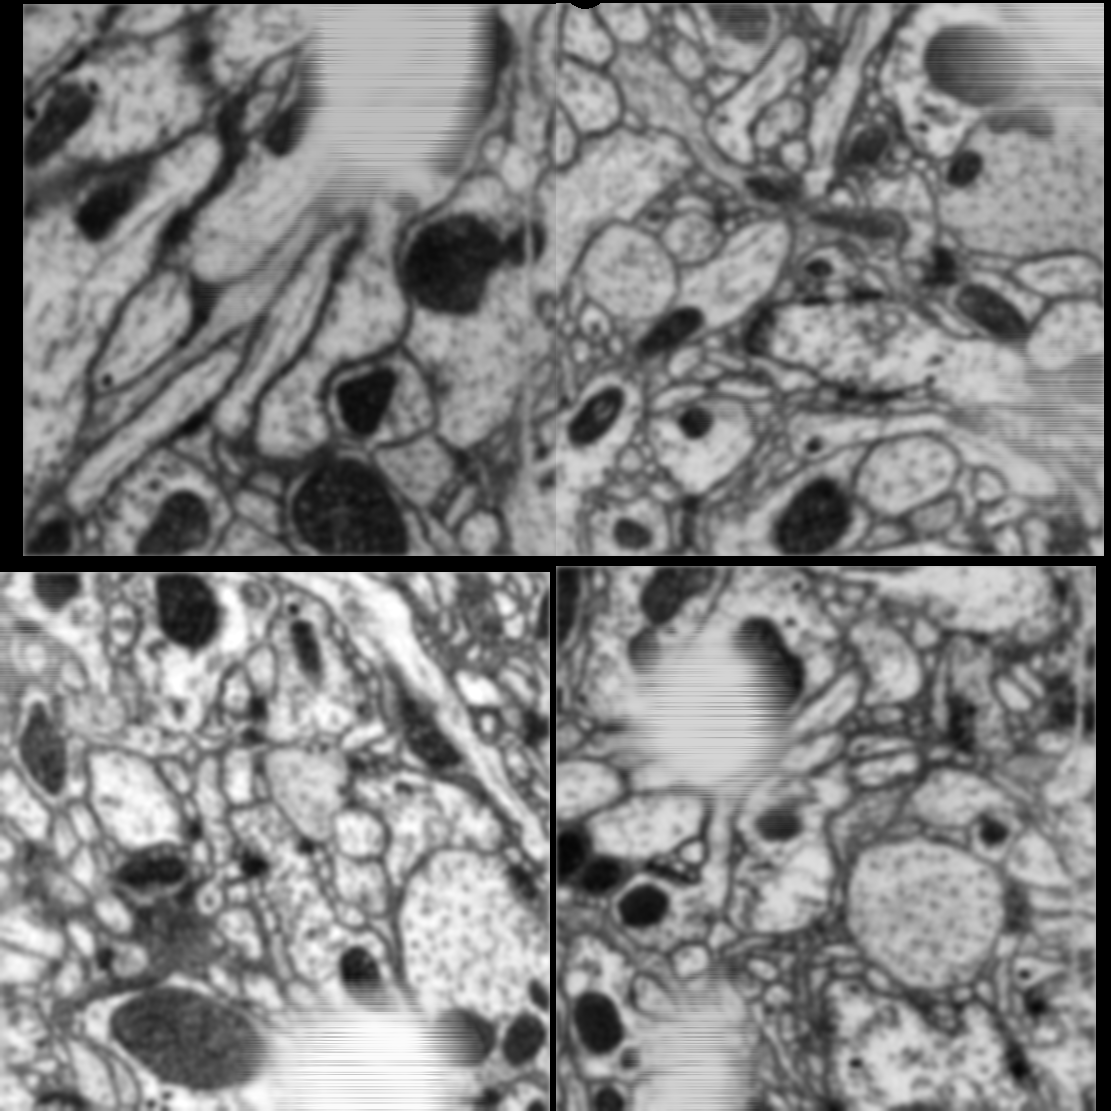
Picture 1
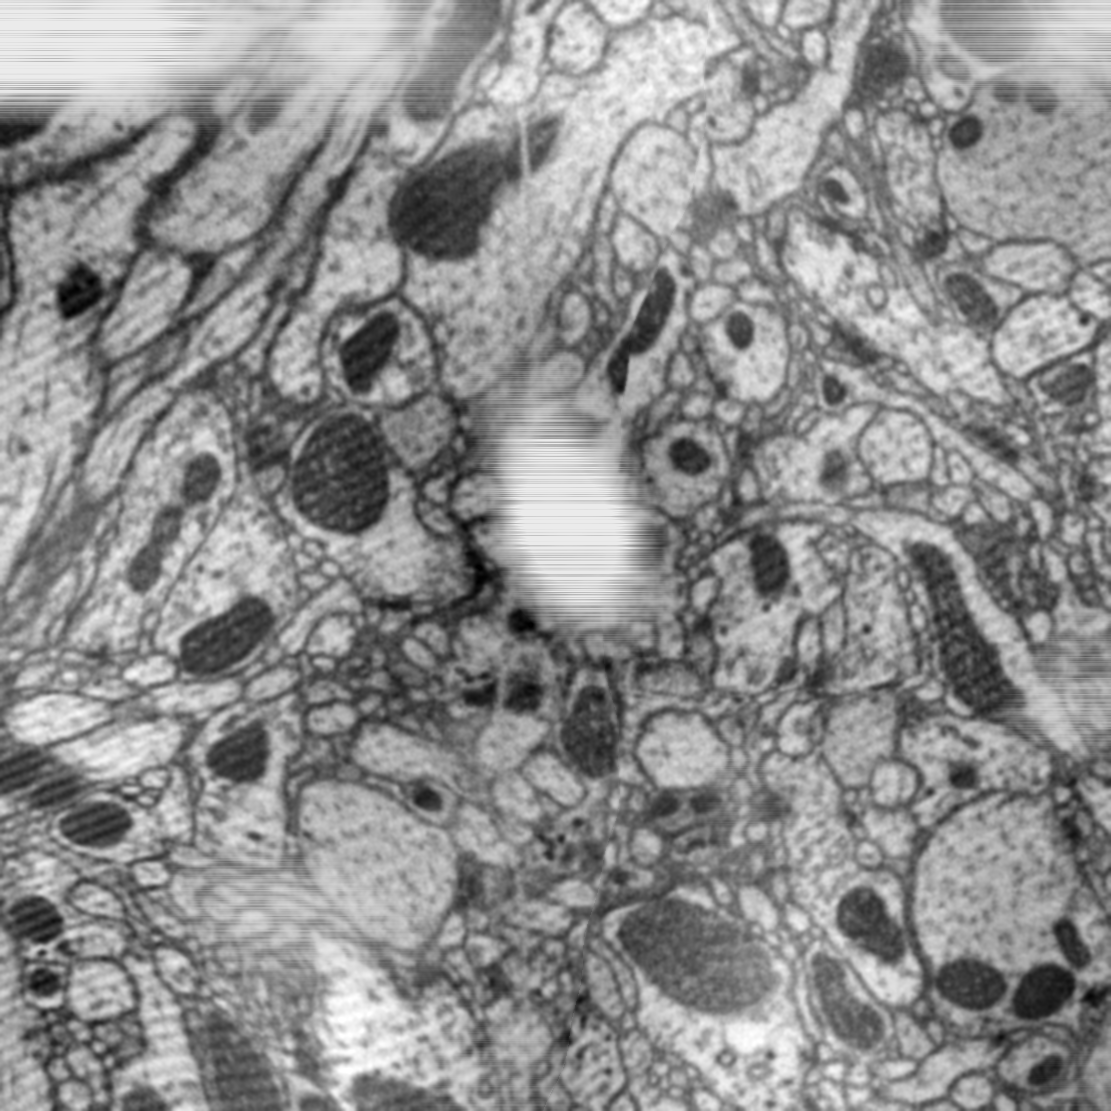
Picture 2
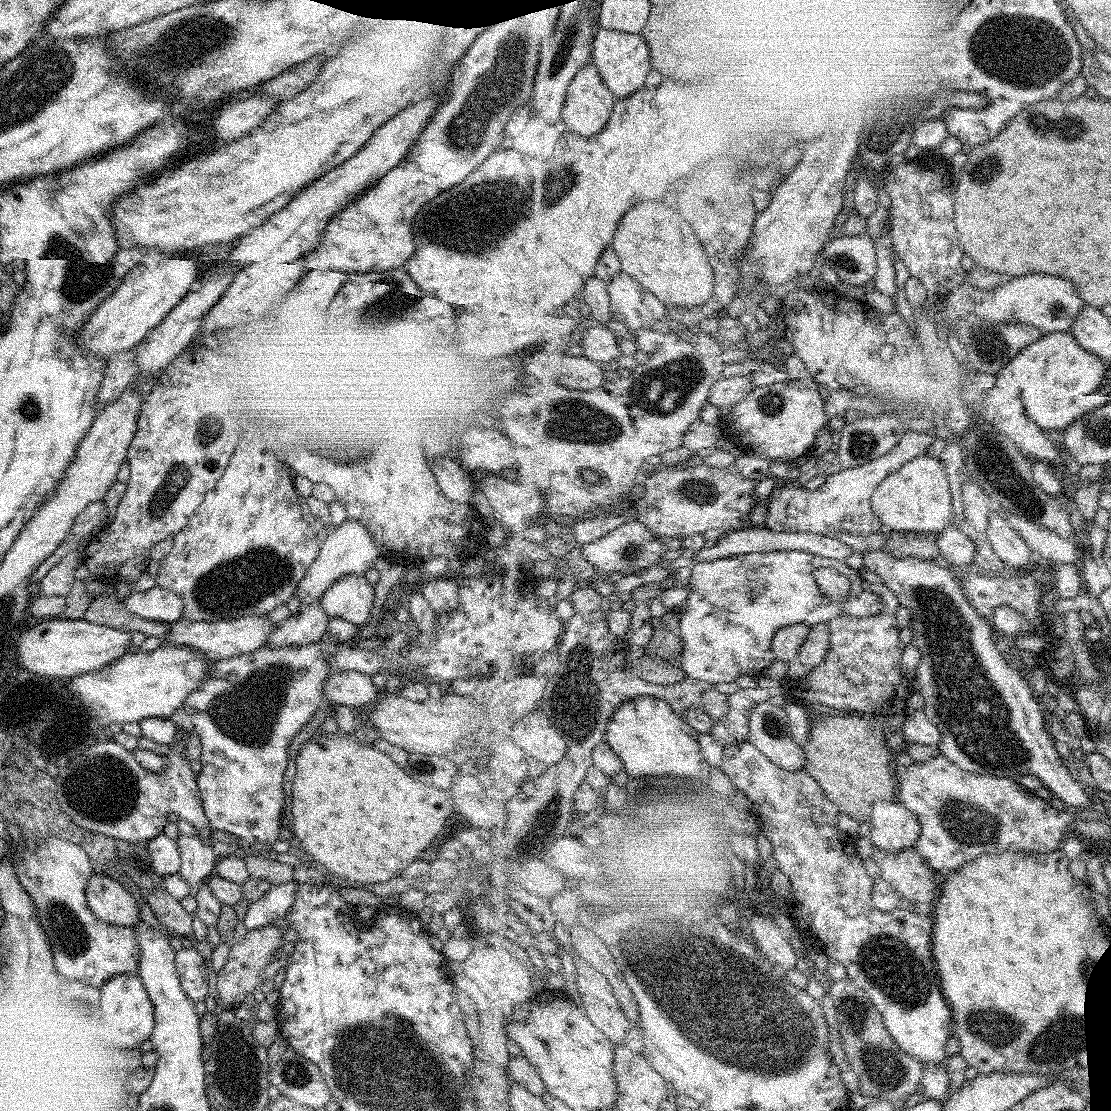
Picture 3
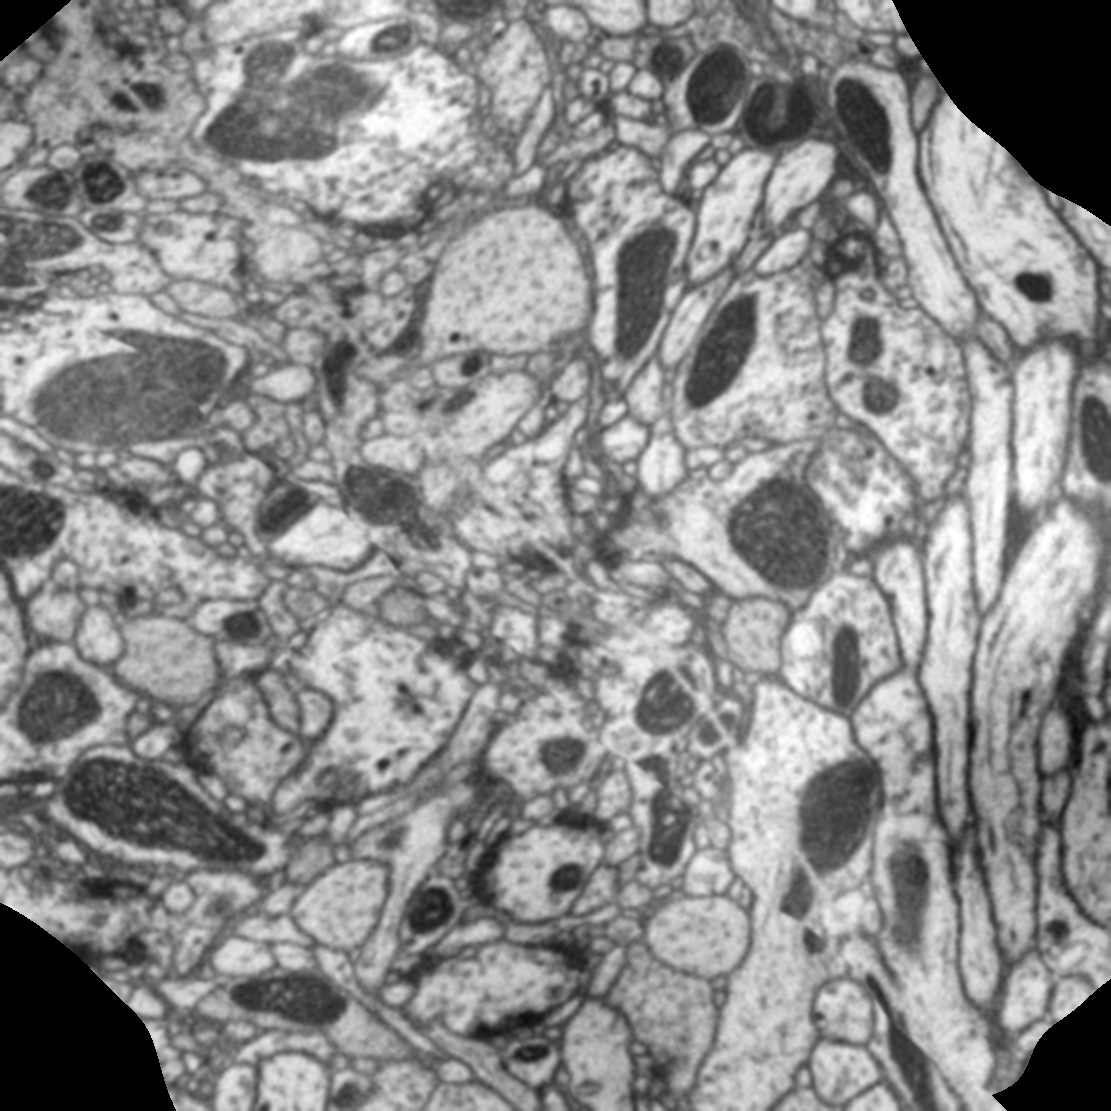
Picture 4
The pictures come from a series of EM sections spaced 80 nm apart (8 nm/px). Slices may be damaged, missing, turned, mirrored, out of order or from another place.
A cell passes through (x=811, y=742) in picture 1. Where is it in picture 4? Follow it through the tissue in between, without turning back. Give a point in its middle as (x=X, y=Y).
(x=643, y=398)

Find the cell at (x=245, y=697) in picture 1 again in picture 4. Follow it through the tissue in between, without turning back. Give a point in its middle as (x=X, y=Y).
(x=315, y=714)

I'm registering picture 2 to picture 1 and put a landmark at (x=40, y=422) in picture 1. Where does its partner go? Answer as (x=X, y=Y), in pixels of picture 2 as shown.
(x=72, y=368)

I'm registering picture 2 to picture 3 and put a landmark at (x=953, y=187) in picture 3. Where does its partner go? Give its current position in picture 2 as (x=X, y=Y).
(x=934, y=148)

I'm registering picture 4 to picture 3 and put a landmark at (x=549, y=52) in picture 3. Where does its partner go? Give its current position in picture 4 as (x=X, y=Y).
(x=885, y=988)

